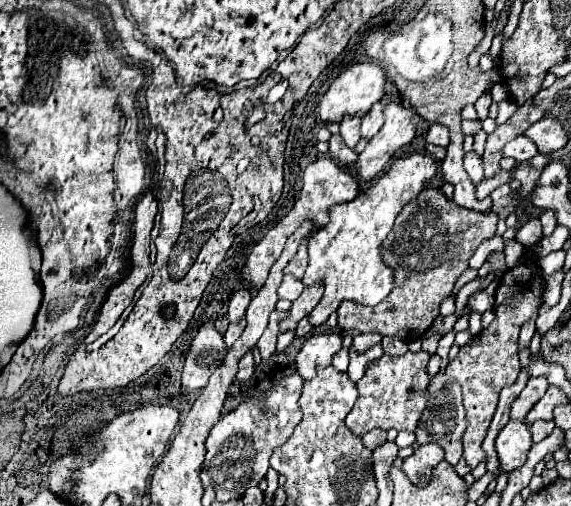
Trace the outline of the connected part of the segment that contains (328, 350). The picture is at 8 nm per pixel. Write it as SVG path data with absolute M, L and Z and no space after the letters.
M338 334L310 336L296 354L296 370L304 380L310 380L316 376L316 368L326 368L340 348L342 338Z

